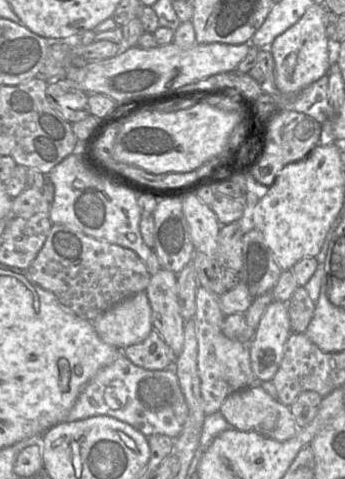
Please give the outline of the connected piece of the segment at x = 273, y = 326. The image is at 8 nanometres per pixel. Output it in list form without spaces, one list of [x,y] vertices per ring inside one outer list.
[[[273,301],[262,316],[249,342],[251,368],[257,381],[270,381],[284,356],[291,335],[287,302]]]

